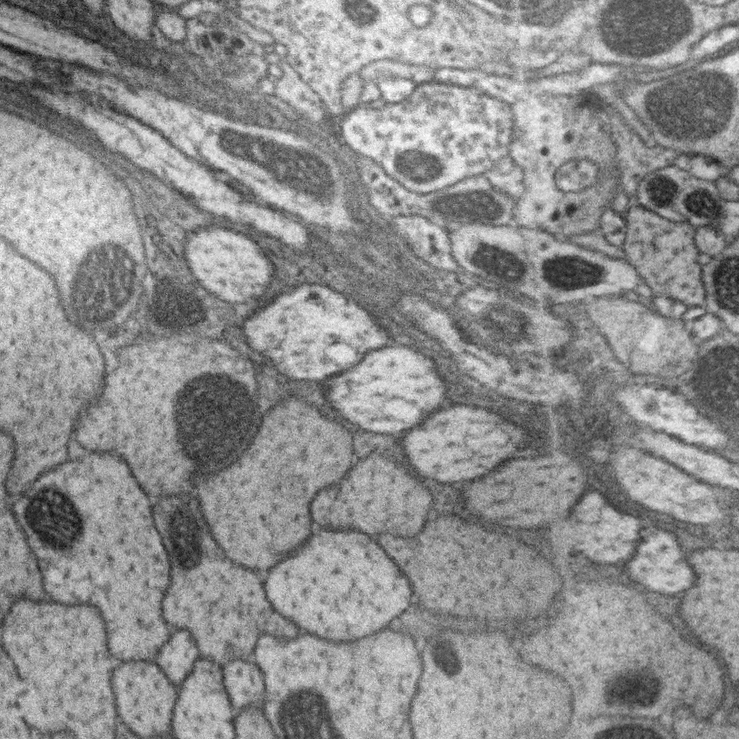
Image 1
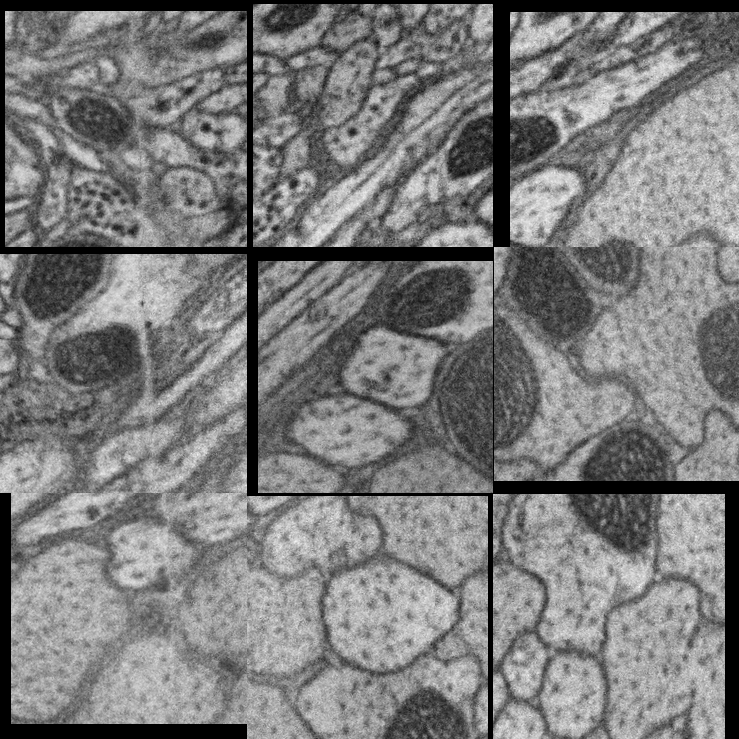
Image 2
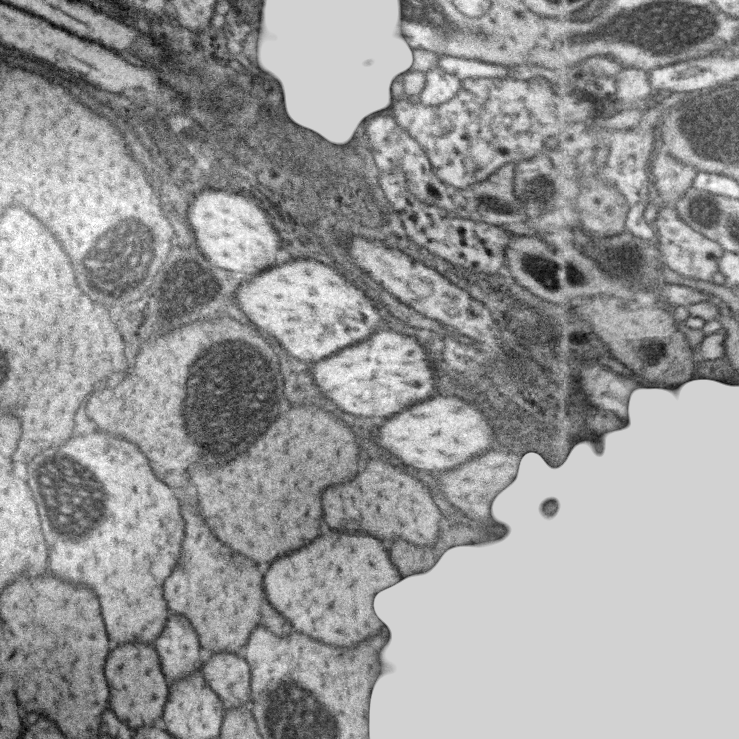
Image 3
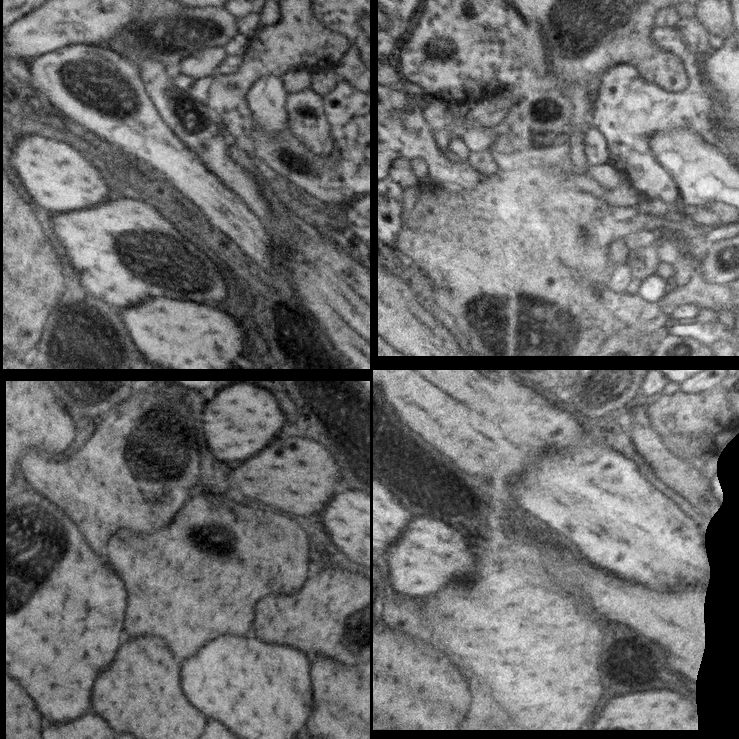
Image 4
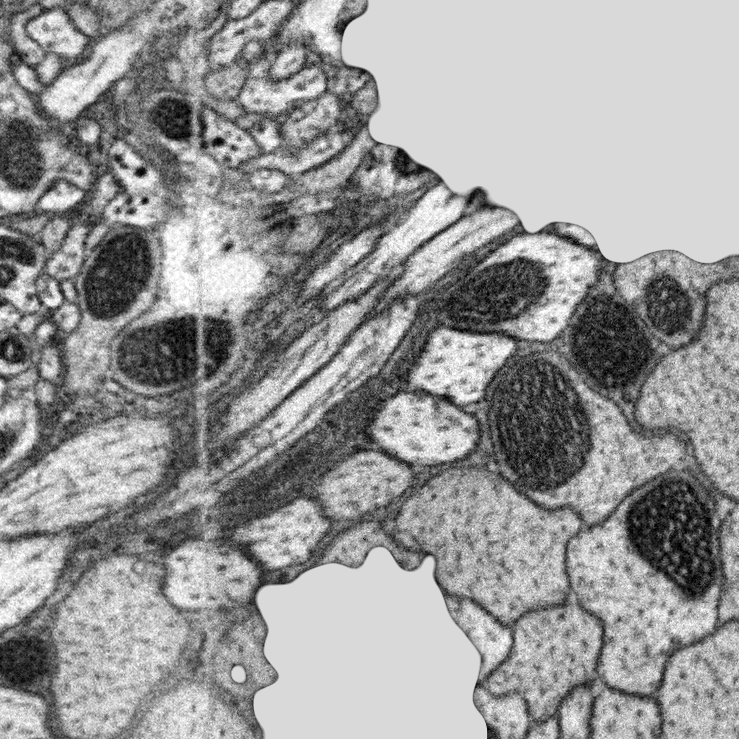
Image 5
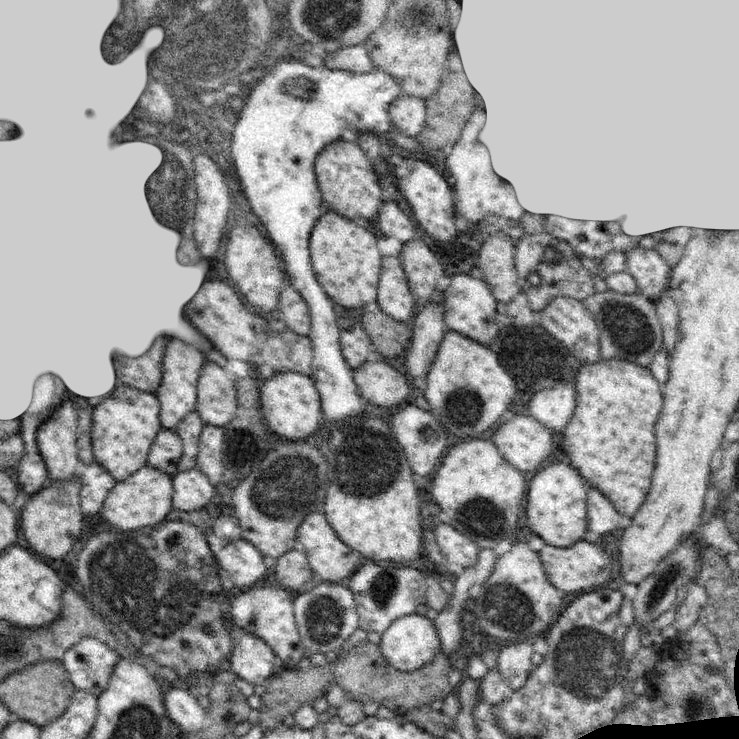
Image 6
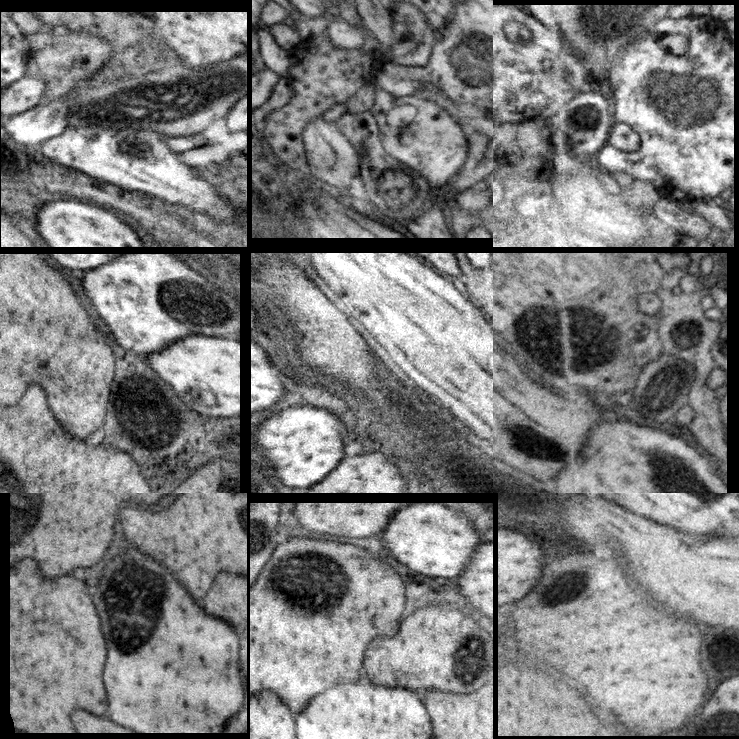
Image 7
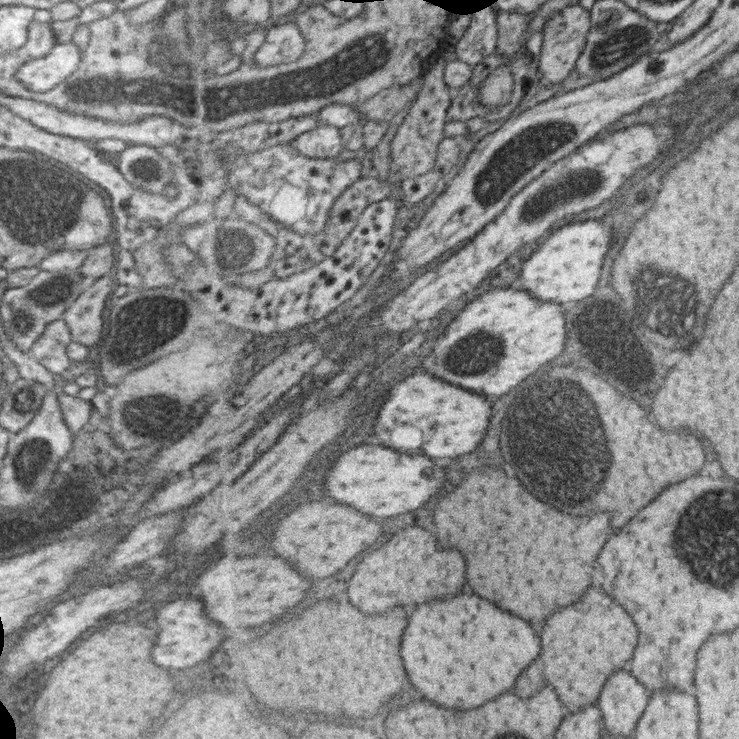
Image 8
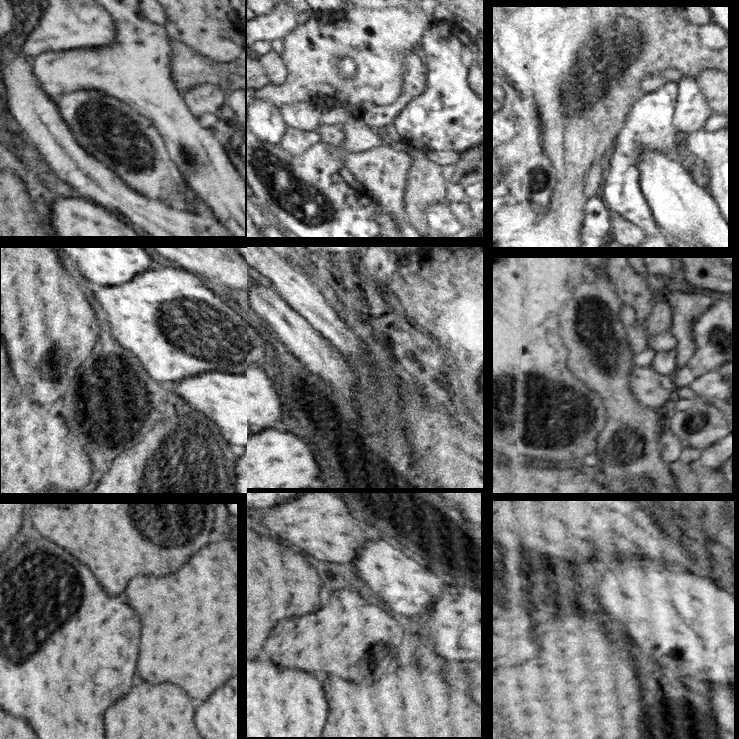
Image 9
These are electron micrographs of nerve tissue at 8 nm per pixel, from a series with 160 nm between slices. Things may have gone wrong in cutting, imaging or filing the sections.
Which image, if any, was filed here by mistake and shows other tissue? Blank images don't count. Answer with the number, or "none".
6

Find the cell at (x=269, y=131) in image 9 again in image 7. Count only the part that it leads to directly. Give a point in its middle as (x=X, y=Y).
(x=331, y=158)

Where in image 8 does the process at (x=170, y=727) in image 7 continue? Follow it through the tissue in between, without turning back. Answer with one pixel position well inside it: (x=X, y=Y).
(x=682, y=568)

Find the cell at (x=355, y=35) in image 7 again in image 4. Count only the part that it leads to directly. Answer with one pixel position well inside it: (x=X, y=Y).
(x=340, y=1)

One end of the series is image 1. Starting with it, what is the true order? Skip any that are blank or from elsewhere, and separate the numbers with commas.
1, 3, 8, 2, 5, 9, 4, 7

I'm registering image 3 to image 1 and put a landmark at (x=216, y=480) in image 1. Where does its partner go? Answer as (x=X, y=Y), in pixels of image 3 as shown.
(x=224, y=451)

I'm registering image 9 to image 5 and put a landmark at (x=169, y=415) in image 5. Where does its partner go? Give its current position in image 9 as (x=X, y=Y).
(x=548, y=479)

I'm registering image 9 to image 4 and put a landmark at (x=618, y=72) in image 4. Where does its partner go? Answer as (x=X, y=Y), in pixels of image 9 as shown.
(x=615, y=143)

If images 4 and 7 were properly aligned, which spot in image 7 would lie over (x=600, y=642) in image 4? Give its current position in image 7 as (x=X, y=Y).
(x=714, y=628)

